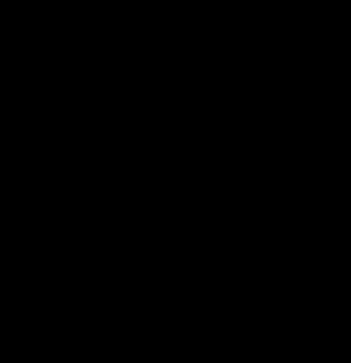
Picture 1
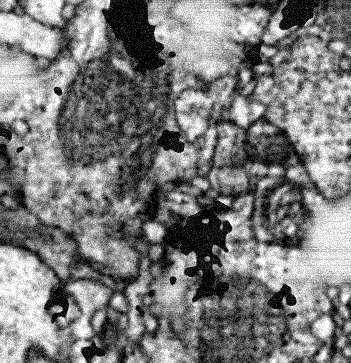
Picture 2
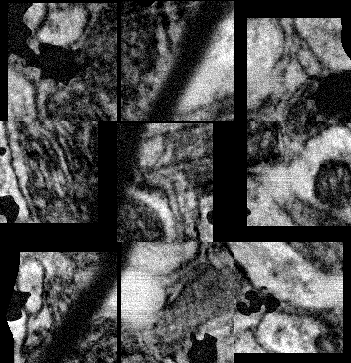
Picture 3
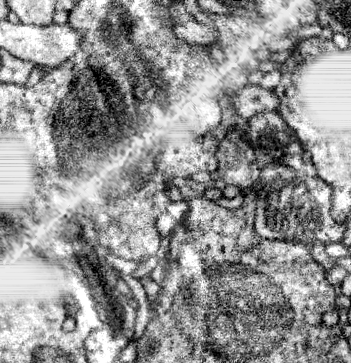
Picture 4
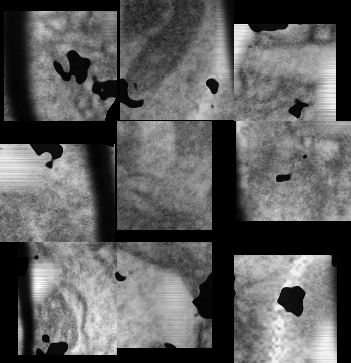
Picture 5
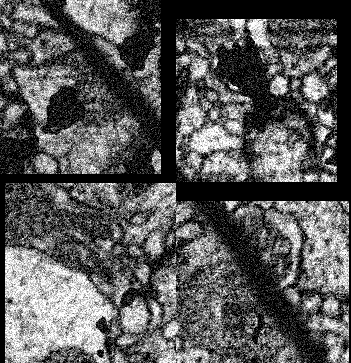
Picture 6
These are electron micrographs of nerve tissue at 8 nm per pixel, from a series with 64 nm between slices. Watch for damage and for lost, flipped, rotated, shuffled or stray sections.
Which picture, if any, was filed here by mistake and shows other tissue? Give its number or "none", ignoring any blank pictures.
3

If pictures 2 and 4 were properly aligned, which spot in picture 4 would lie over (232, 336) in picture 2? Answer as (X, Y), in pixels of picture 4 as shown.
(239, 329)

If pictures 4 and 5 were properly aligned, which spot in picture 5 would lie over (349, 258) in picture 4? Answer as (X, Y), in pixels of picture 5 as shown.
(81, 31)

